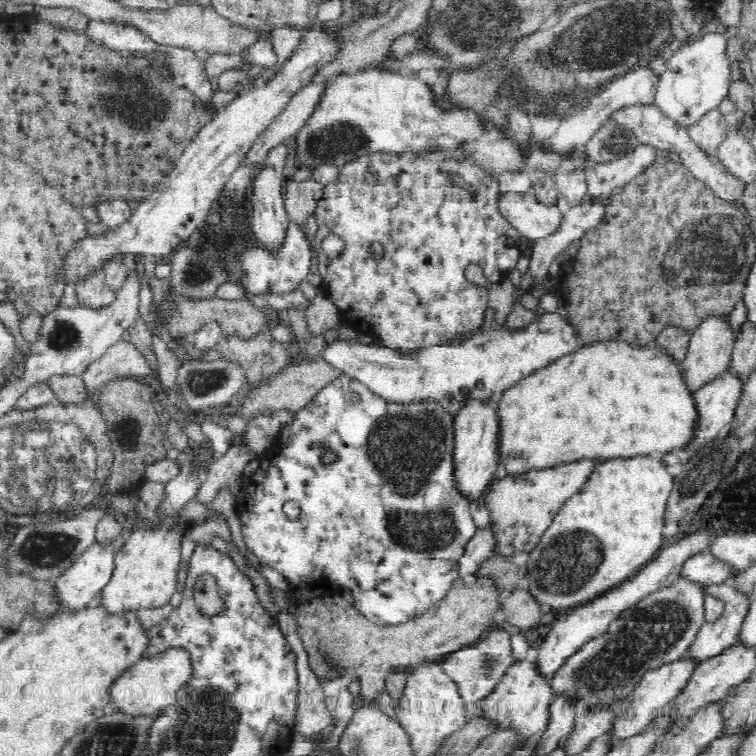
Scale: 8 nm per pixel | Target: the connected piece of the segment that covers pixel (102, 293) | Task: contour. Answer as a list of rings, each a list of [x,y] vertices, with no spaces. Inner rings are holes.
[[[96,270],[84,283],[72,285],[76,290],[72,292],[66,288],[66,300],[62,300],[62,306],[66,308],[83,307],[90,309],[102,309],[114,302],[115,293],[106,283],[104,270]],[[70,302],[70,304],[64,304]]]

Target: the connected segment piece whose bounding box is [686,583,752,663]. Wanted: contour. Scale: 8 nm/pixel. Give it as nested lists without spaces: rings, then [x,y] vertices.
[[[729,583],[705,586],[704,594],[716,595],[724,601],[725,607],[720,618],[707,622],[698,630],[693,646],[686,654],[686,658],[697,658],[699,663],[724,653],[740,641],[739,637],[752,602],[752,598],[742,589],[736,589]]]

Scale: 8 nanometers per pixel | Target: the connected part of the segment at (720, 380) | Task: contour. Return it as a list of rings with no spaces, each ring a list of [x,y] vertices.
[[[728,368],[694,392],[701,420],[694,440],[687,447],[692,459],[697,458],[696,451],[700,446],[729,428],[735,418],[744,383],[744,378]]]

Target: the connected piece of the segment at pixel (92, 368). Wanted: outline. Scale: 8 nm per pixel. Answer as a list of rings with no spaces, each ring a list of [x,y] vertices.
[[[120,339],[88,366],[82,374],[82,379],[88,385],[90,400],[92,398],[95,400],[104,383],[116,378],[139,378],[140,376],[158,378],[158,373],[136,343],[132,340],[125,342]]]

